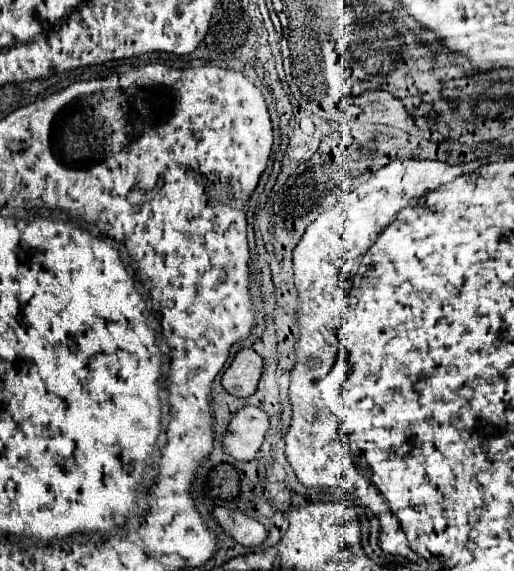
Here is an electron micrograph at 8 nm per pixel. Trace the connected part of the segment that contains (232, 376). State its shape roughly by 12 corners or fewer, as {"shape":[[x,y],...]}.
{"shape":[[242,349],[222,375],[234,397],[256,391],[264,359]]}

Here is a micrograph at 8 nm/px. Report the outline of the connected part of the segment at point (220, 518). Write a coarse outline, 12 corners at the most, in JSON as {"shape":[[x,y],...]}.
{"shape":[[216,507],[214,517],[240,545],[256,547],[268,529],[238,509]]}

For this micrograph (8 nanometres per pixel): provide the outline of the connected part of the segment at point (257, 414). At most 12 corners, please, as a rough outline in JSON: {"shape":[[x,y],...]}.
{"shape":[[242,407],[224,435],[236,461],[252,461],[270,429],[266,411]]}

